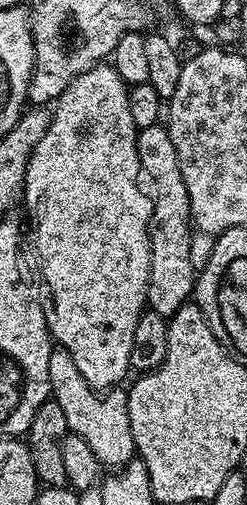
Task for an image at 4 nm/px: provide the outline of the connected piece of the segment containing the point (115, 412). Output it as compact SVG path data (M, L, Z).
M54 347L51 351L51 363L47 363L47 375L52 400L57 401L63 410L69 432L79 435L87 443L87 447L91 447L95 459L101 466L109 471L120 471L125 468L128 461L134 460L129 394L124 388L114 387L102 396L98 390L89 386L83 375L79 375L75 359L71 359L69 352L60 347Z

